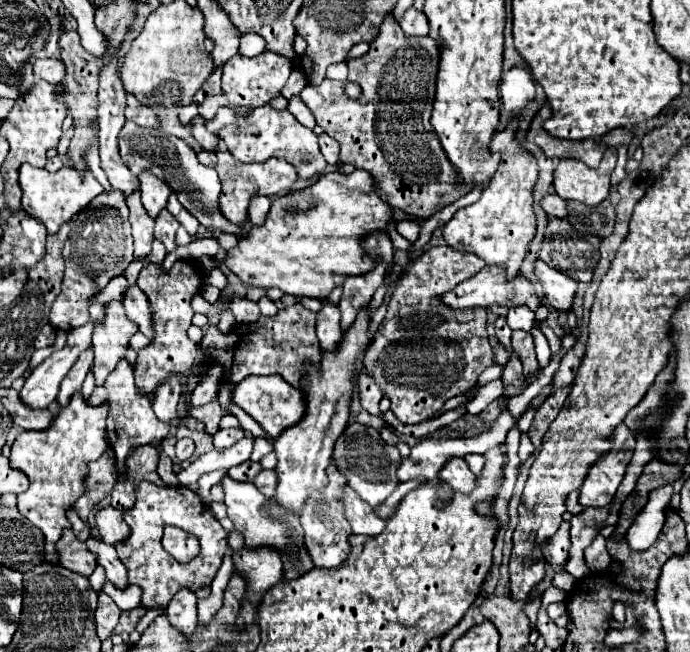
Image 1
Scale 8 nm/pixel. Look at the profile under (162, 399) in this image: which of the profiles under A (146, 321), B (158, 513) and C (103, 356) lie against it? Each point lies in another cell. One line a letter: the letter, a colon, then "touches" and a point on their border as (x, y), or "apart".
A: apart
B: apart
C: apart

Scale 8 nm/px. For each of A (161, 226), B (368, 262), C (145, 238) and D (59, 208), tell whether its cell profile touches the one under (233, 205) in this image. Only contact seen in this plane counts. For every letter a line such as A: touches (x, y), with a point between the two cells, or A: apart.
A: apart
B: touches (281, 194)
C: apart
D: apart

